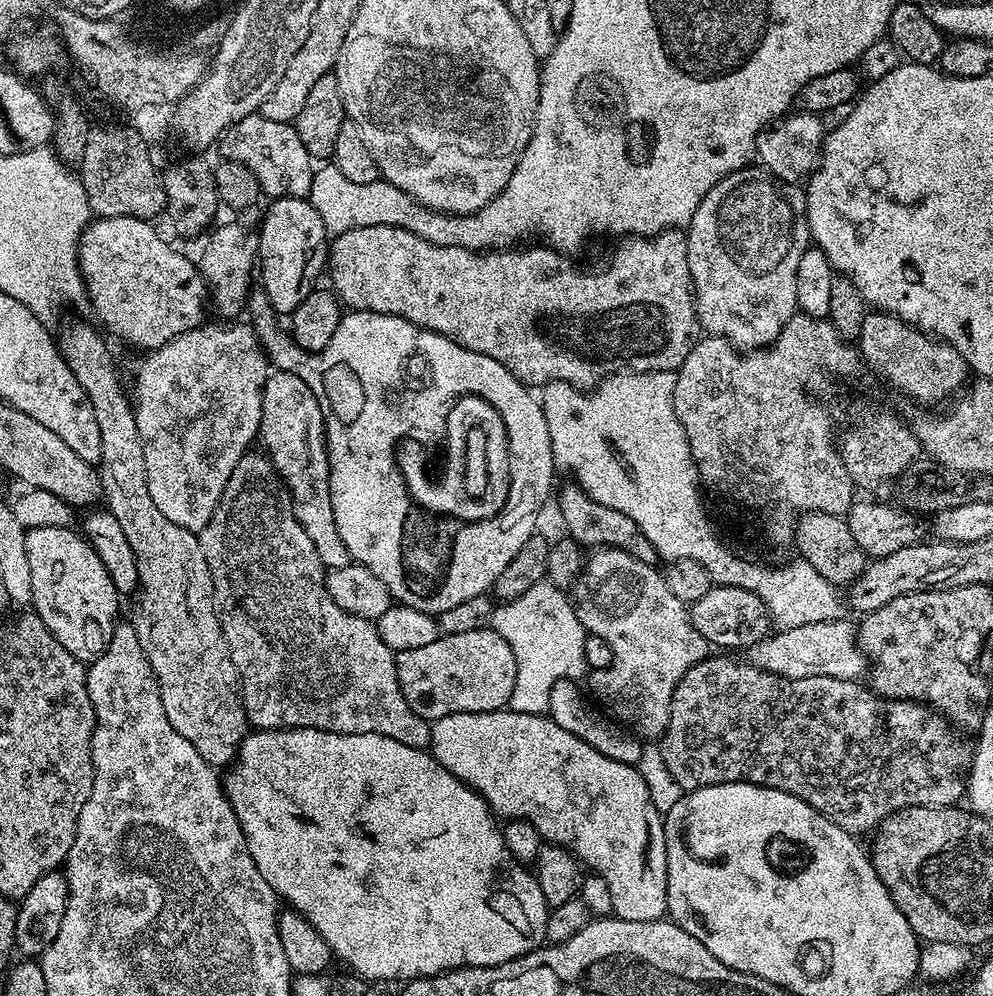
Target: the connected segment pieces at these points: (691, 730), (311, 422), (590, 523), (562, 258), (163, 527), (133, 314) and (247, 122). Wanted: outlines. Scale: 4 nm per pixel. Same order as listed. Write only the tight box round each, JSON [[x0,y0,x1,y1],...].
[[658,654,974,838],[258,371,353,569],[555,483,661,566],[326,226,702,390],[58,320,250,765],[80,218,210,350],[218,114,314,198]]

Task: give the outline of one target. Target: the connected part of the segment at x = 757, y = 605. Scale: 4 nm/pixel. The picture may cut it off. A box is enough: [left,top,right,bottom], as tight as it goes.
[688,585,770,650]

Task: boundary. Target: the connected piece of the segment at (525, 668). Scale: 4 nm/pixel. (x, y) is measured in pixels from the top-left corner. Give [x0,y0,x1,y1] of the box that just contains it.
[490,582,589,715]

